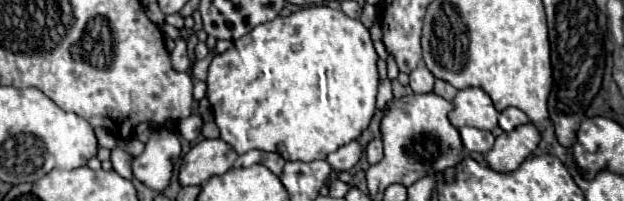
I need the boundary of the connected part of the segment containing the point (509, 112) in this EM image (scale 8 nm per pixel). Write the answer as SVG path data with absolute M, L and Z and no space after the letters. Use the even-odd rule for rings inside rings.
M510 107L510 109L506 109L506 111L502 111L500 113L500 119L498 119L498 125L504 129L512 129L512 127L520 127L520 125L526 125L526 123L530 123L530 119L528 119L528 115L524 113L524 111L520 111L520 109L516 109L516 107Z

